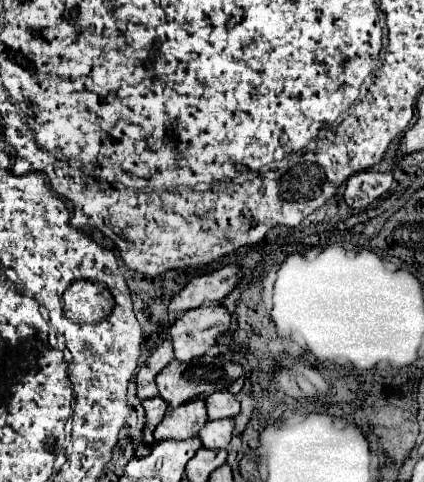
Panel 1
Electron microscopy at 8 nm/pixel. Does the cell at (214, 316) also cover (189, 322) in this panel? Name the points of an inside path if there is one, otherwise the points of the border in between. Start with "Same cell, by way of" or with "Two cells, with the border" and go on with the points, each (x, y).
Same cell, by way of (201, 325)

